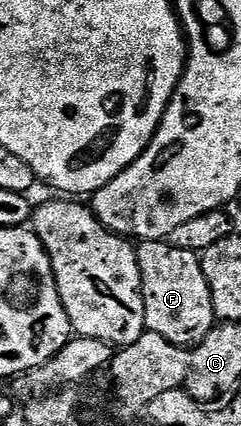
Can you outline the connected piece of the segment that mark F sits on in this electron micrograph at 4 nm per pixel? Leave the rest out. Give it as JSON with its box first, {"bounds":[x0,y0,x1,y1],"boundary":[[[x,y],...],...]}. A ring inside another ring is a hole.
{"bounds":[137,239,216,345],"boundary":[[[147,239],[137,244],[138,264],[142,274],[142,296],[146,310],[146,326],[151,331],[160,333],[170,343],[193,345],[205,338],[216,325],[212,289],[206,280],[199,252],[180,249],[169,241]]]}

